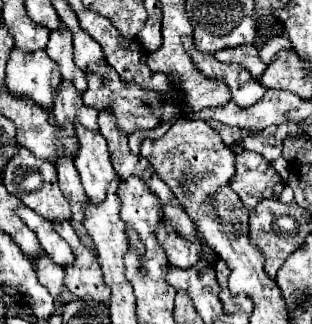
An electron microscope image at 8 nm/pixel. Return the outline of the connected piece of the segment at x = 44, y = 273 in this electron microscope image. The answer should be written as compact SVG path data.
M42 254L40 260L36 260L34 268L38 268L38 270L36 270L38 282L40 282L42 286L46 286L48 292L50 292L54 298L62 296L62 292L64 292L64 288L66 288L66 286L64 286L64 268L62 268L62 266L56 266L46 254Z

